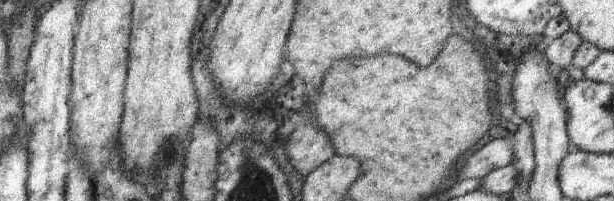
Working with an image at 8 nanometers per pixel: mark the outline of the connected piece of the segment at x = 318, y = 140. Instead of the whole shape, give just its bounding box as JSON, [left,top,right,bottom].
[285,122,335,180]

